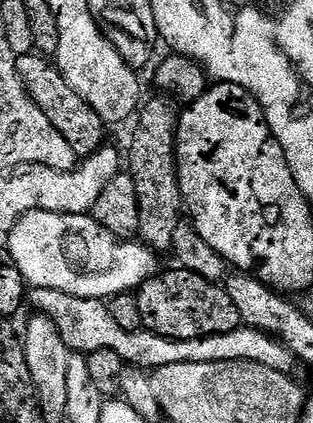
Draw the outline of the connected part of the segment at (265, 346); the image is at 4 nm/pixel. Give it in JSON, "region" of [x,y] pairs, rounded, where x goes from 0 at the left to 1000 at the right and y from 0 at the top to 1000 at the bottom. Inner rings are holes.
{"region":[[[102,681],[83,695],[86,721],[112,740],[147,747],[160,766],[185,780],[185,794],[217,818],[220,830],[288,839],[300,832],[364,832],[399,861],[447,865],[457,875],[492,877],[530,870],[530,861],[658,861],[661,856],[808,856],[850,861],[850,870],[875,870],[888,879],[930,887],[939,849],[933,835],[904,813],[796,771],[767,768],[748,785],[687,790],[620,804],[556,804],[530,794],[505,794],[457,775],[428,785],[403,785],[364,766],[342,721],[313,704],[252,704],[211,690],[173,690],[173,681]]]}

